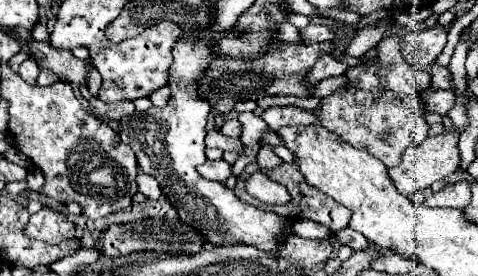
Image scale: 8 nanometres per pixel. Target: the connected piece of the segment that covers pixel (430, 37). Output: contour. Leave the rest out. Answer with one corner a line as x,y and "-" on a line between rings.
428,28
420,32
410,32
402,40
402,56
414,66
426,66
438,58
446,46
444,28

